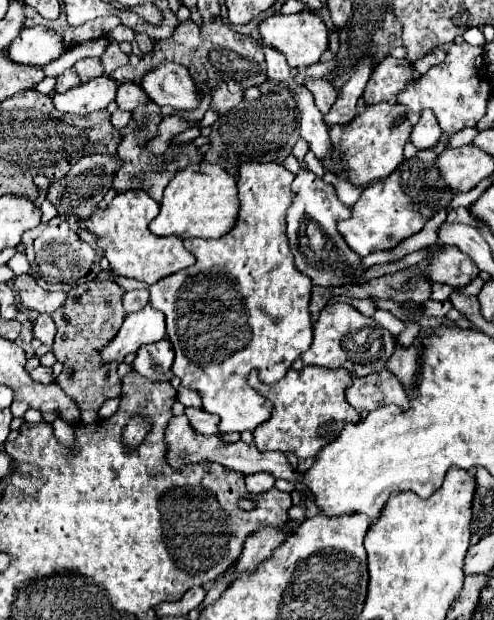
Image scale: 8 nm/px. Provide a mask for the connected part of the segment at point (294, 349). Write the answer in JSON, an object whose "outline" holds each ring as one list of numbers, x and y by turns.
{"outline":[[241,163,239,165,239,219,227,235,221,239,185,239,183,245,195,255,195,265,179,273,173,273,149,287,151,305,167,317,167,339,175,351,173,375,181,379,181,385,201,393,203,409,219,415,219,431,253,431,271,417,273,403,257,395,247,385,247,375,257,369,263,383,275,383,291,369,291,363,309,349,313,341,313,325,309,313,309,299,313,283,301,275,293,265,293,255,285,235,285,215,295,197,291,183,295,179,283,165,277,163]]}

